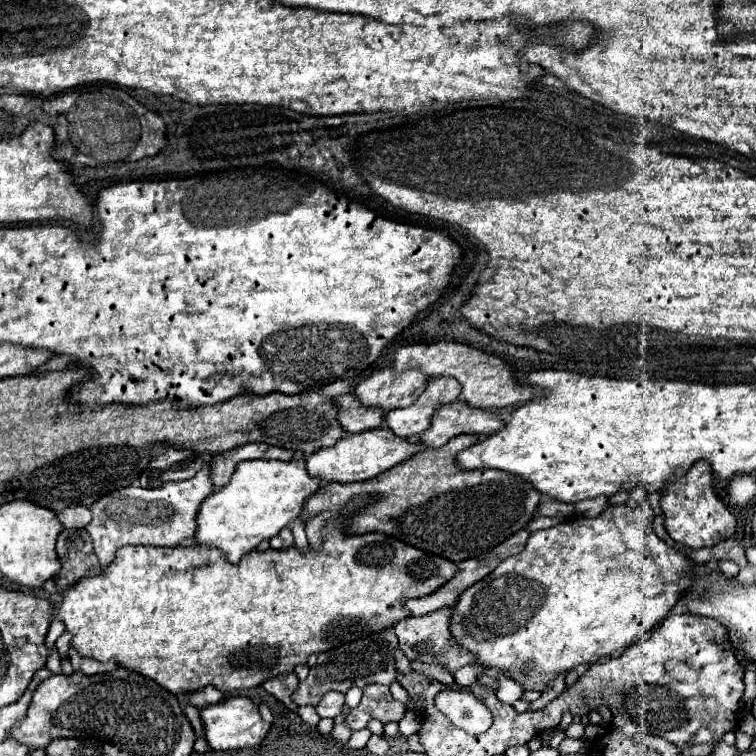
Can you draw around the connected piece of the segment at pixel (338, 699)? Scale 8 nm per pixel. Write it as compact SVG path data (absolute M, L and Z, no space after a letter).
M328 693L324 695L324 699L318 703L316 711L320 717L336 717L342 713L344 707L344 695L336 695L336 693Z

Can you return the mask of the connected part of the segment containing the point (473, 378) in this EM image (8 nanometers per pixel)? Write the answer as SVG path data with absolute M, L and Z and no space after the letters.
M434 343L434 345L406 345L398 347L394 353L394 359L390 363L390 369L396 373L404 373L408 369L418 369L426 377L454 377L462 385L460 401L478 407L478 409L492 409L492 407L508 407L516 403L524 403L532 399L532 395L538 395L540 391L534 391L534 387L516 385L514 393L514 379L510 367L488 353L470 349L464 343Z

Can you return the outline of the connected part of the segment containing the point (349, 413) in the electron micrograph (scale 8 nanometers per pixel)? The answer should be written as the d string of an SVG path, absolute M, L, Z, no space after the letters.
M352 393L336 397L334 403L338 407L336 419L346 433L362 433L368 429L376 429L384 421L384 411L370 411L370 407L360 407Z

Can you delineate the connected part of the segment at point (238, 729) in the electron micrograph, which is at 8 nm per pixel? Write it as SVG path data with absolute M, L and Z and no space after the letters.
M226 697L220 705L204 707L200 711L200 717L202 717L204 727L206 727L206 741L216 751L254 749L264 741L266 733L270 731L270 723L266 723L260 717L258 707L248 697Z

